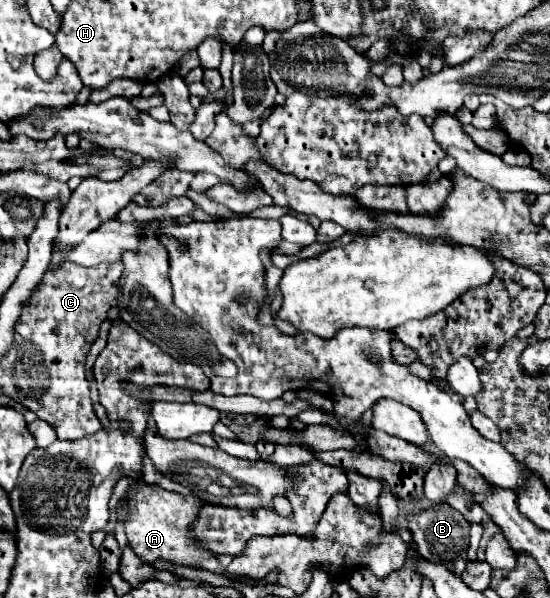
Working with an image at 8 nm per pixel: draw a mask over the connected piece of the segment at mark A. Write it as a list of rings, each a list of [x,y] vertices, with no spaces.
[[[138,484],[138,488],[128,494],[128,498],[130,498],[130,518],[126,522],[126,536],[128,536],[132,550],[140,556],[140,560],[144,560],[146,564],[156,562],[156,560],[166,560],[166,562],[180,564],[180,566],[194,566],[196,564],[202,570],[210,570],[214,574],[224,574],[216,554],[208,552],[194,536],[190,536],[192,524],[198,520],[200,510],[202,510],[202,502],[198,498],[182,496],[182,494],[176,494],[176,492],[168,492],[160,486],[146,486],[146,484]]]

